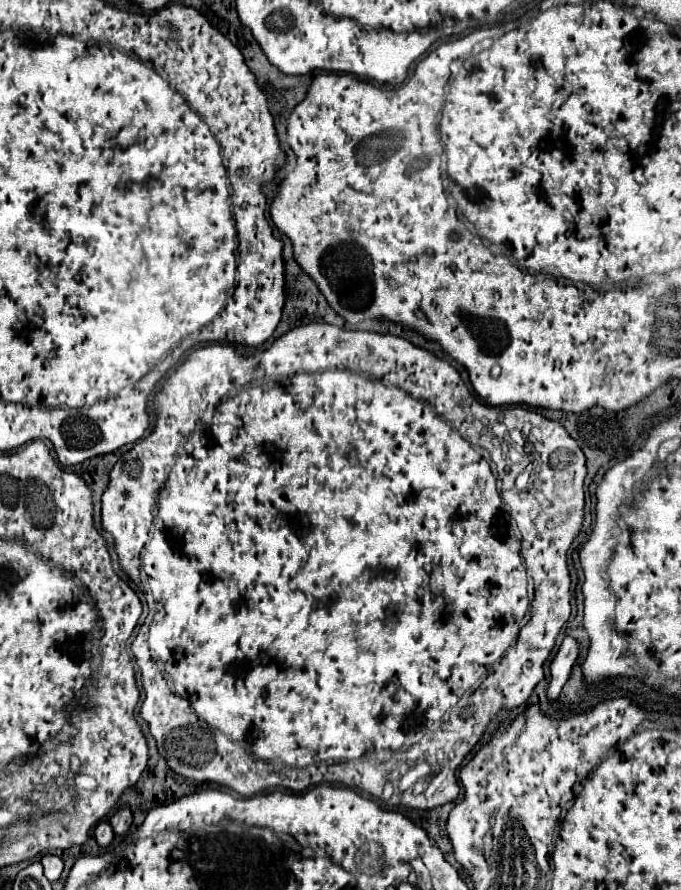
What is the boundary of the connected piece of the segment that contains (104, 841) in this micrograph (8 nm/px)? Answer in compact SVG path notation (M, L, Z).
M101 821L97 827L95 827L95 841L99 847L107 847L111 841L113 841L113 829L109 827L107 821Z

